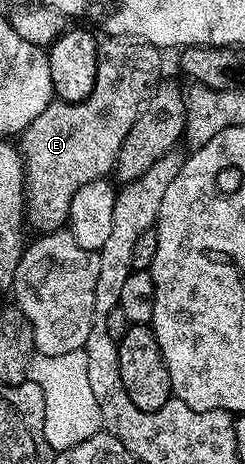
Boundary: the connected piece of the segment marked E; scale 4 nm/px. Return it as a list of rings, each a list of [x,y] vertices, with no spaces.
[[[103,39],[98,42],[98,46],[99,66],[97,67],[97,79],[93,83],[93,91],[89,91],[89,95],[84,101],[52,100],[51,105],[45,107],[45,111],[41,111],[41,115],[37,115],[37,119],[33,119],[33,123],[29,123],[29,127],[23,130],[17,141],[17,148],[23,155],[25,221],[30,228],[32,225],[33,228],[39,229],[35,231],[38,231],[40,234],[54,233],[55,230],[64,228],[69,221],[69,207],[73,203],[73,195],[77,195],[77,191],[81,187],[85,187],[85,183],[100,181],[114,170],[115,160],[119,158],[119,152],[121,151],[121,143],[125,143],[125,135],[129,135],[133,123],[137,123],[139,112],[143,110],[143,106],[146,105],[148,99],[155,94],[155,88],[161,83],[161,77],[159,77],[159,57],[161,57],[161,53],[154,45],[148,45],[134,39]]]

